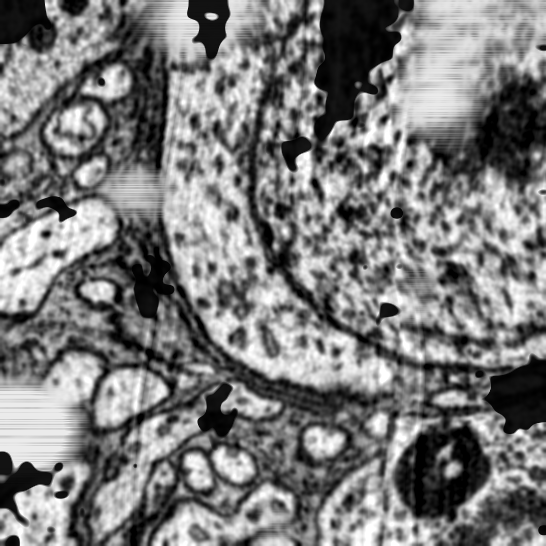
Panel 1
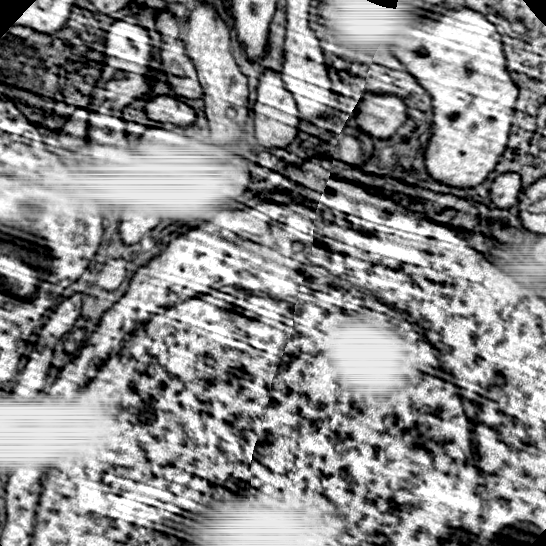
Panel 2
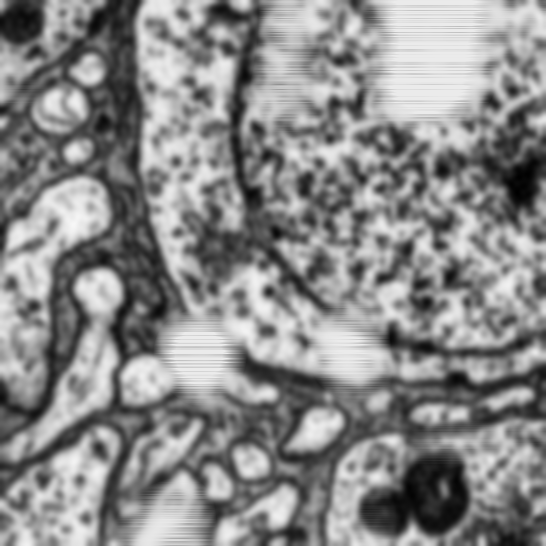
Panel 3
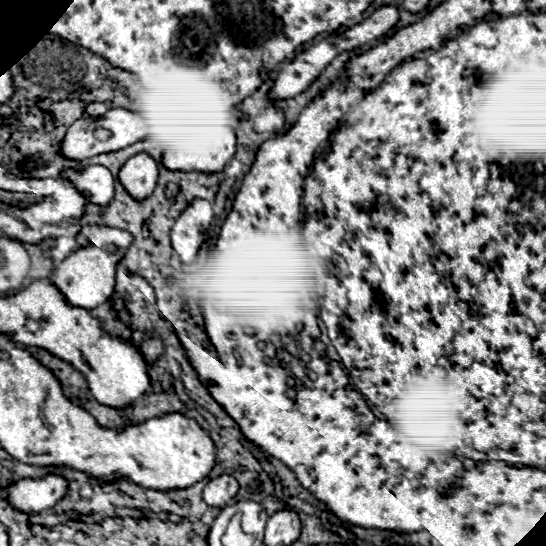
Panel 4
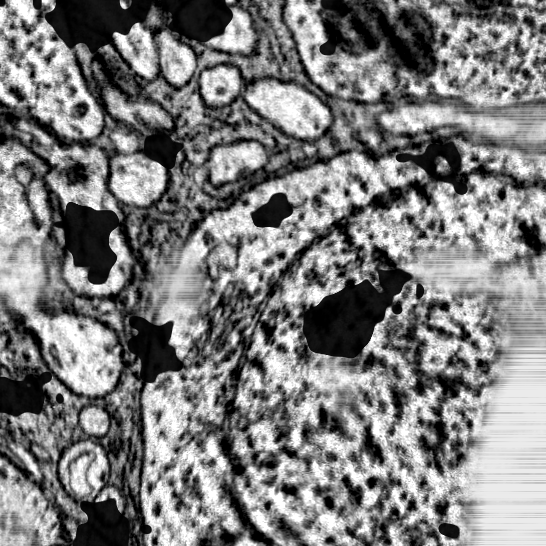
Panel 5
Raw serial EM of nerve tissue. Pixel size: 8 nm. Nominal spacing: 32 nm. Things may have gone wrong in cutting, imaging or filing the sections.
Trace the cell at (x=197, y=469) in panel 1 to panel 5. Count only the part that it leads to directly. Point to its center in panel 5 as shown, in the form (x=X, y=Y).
(x=176, y=60)

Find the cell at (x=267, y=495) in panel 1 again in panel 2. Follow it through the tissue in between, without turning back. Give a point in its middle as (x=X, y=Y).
(x=124, y=77)

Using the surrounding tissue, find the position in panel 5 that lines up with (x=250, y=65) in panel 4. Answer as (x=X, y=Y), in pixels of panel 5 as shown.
(x=385, y=82)

